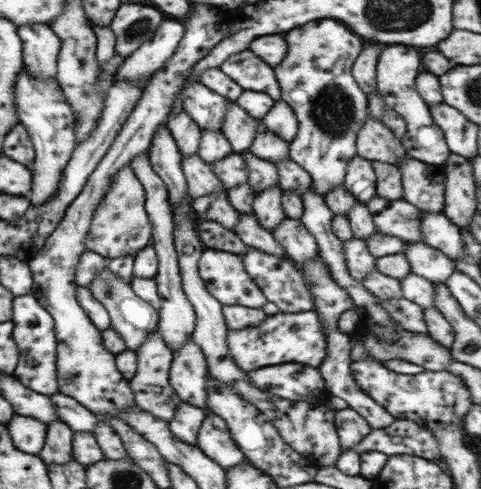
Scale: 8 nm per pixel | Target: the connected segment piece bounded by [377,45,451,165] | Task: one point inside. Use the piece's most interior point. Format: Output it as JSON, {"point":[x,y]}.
{"point":[398,66]}

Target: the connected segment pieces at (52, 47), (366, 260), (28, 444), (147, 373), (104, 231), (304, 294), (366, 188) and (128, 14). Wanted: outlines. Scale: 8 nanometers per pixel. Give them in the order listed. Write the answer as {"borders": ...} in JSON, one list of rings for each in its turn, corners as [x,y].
{"borders":[[[[44,23],[17,25],[17,28],[24,42],[25,68],[29,75],[36,80],[56,79],[60,37]]],[[[362,239],[343,241],[343,253],[352,278],[362,281],[370,272],[376,272],[376,257],[368,250]]],[[[14,414],[13,419],[6,424],[13,443],[27,452],[37,455],[43,450],[47,438],[48,426],[30,416]]],[[[156,330],[148,336],[148,339],[135,350],[137,354],[137,369],[135,375],[129,380],[136,399],[136,404],[146,412],[170,422],[176,414],[176,407],[182,402],[177,391],[169,383],[169,370],[174,353],[164,342],[160,331]]],[[[126,167],[118,172],[107,193],[98,207],[97,214],[94,215],[93,224],[84,243],[88,250],[97,252],[108,260],[122,255],[135,255],[144,247],[148,247],[153,240],[153,225],[148,210],[145,209],[145,186],[132,168]]],[[[248,246],[242,254],[244,265],[250,277],[265,293],[268,302],[274,302],[281,311],[295,313],[313,310],[313,296],[310,287],[305,284],[303,274],[294,268],[295,264],[286,257],[268,254]]],[[[357,154],[348,160],[346,178],[343,184],[346,191],[354,199],[366,204],[372,198],[378,197],[376,192],[376,173],[371,160],[364,159]]],[[[123,2],[121,5],[118,20],[113,20],[109,27],[115,34],[115,52],[126,58],[152,38],[167,16],[148,4]]]]}

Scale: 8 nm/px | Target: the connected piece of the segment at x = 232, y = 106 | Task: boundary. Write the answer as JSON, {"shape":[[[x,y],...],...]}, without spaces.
{"shape":[[[235,101],[227,104],[226,112],[221,122],[221,130],[232,146],[233,153],[248,152],[254,137],[256,137],[257,119],[251,117]]]}

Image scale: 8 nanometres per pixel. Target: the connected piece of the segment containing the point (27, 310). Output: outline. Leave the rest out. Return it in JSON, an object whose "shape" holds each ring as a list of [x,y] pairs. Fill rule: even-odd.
{"shape":[[[30,293],[14,297],[11,321],[14,324],[12,336],[20,350],[18,364],[13,372],[14,376],[25,384],[26,388],[38,394],[50,396],[58,393],[57,349],[52,315]]]}

